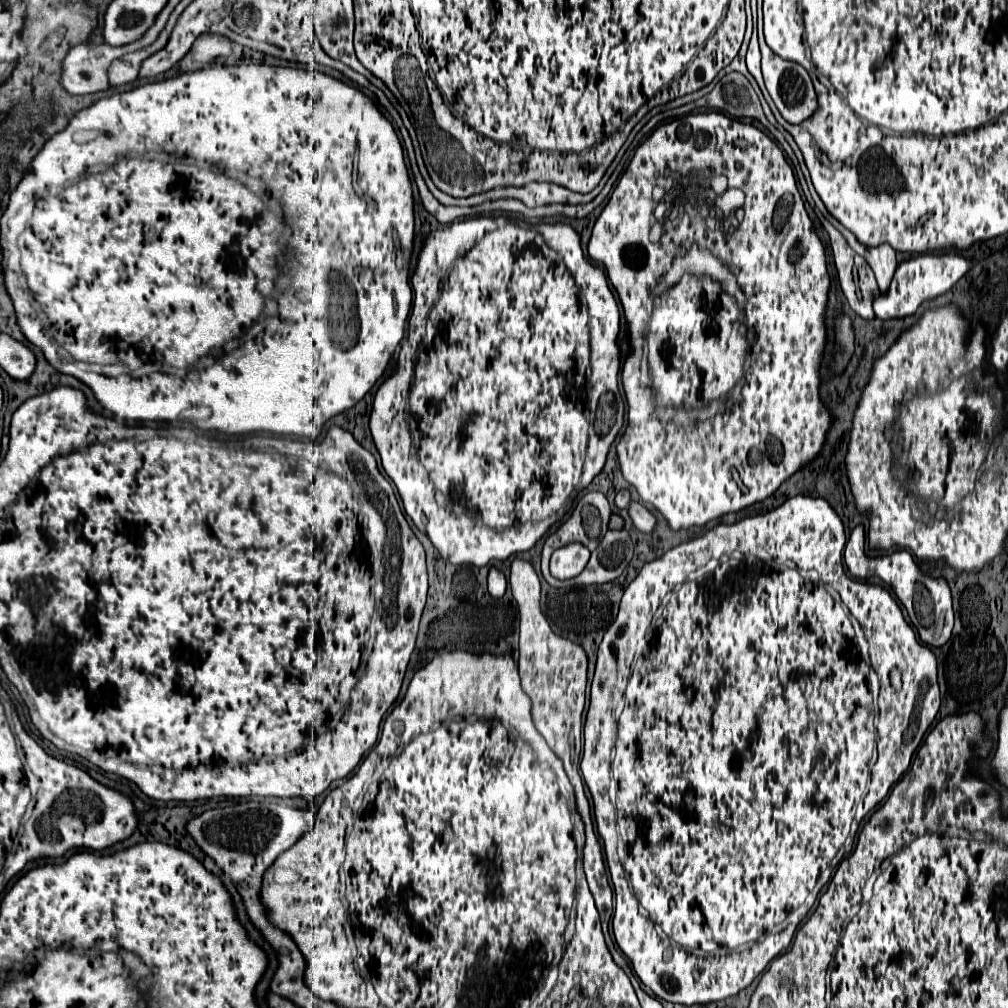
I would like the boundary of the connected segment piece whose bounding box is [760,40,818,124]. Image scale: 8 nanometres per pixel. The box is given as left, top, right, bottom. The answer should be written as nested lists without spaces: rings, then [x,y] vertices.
[[[762,40],[760,42],[760,50],[762,50],[762,74],[764,74],[764,82],[766,82],[766,88],[778,108],[778,112],[782,114],[782,118],[790,124],[800,124],[804,120],[808,120],[814,112],[816,112],[816,92],[814,92],[814,86],[812,86],[812,80],[808,76],[808,72],[796,64],[796,62],[790,62],[790,60],[784,60],[780,56],[776,56],[768,46],[766,42]]]

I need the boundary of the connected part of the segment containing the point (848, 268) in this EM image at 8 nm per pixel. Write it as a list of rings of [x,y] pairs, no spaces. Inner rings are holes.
[[[815,210],[815,213],[823,228],[830,234],[834,262],[836,262],[838,276],[840,276],[840,286],[842,286],[842,292],[844,292],[850,308],[866,320],[874,318],[872,298],[878,294],[878,286],[876,286],[872,268],[868,266],[868,262],[864,262],[864,258],[860,258],[848,246],[844,236],[824,218],[821,212]]]

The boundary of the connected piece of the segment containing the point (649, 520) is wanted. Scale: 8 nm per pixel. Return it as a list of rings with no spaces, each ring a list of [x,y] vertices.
[[[630,502],[630,518],[634,522],[634,526],[640,530],[640,532],[654,532],[656,528],[656,516],[644,506],[644,504],[638,504],[638,502]]]

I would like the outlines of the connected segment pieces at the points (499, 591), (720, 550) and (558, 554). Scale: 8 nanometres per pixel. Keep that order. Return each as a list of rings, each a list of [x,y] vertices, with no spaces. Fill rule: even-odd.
[[[490,568],[490,574],[488,574],[488,592],[490,592],[494,598],[502,598],[504,592],[506,592],[506,586],[508,586],[506,576],[504,576],[500,570]]]
[[[794,496],[790,500],[786,500],[782,506],[753,516],[746,516],[734,524],[719,523],[703,535],[697,536],[694,540],[688,540],[672,550],[668,550],[662,558],[648,562],[642,566],[640,574],[630,582],[630,586],[624,590],[622,602],[619,605],[619,611],[612,624],[606,629],[602,644],[597,650],[597,661],[594,677],[591,684],[590,706],[586,714],[586,722],[583,728],[583,712],[582,710],[582,729],[584,737],[584,750],[582,750],[582,762],[580,762],[580,772],[584,783],[588,784],[590,794],[593,800],[593,814],[596,824],[598,824],[598,832],[604,840],[604,852],[606,852],[606,862],[610,873],[611,882],[614,882],[614,936],[618,946],[622,948],[622,952],[628,956],[628,960],[632,962],[632,968],[636,972],[636,976],[662,1000],[668,1002],[676,1002],[676,1004],[708,1004],[708,1002],[720,1002],[726,1000],[730,996],[736,996],[740,990],[748,988],[754,978],[758,974],[764,972],[764,968],[770,964],[772,958],[776,958],[780,952],[784,952],[790,942],[792,936],[798,928],[798,924],[804,920],[804,916],[808,914],[810,908],[817,900],[818,894],[822,887],[826,885],[833,875],[835,868],[848,855],[852,849],[855,835],[859,829],[863,818],[876,808],[876,804],[880,804],[886,794],[890,792],[890,788],[900,780],[900,776],[910,767],[912,754],[916,752],[916,748],[920,746],[926,730],[930,728],[930,724],[934,722],[934,718],[940,709],[940,689],[938,683],[938,666],[937,660],[932,654],[932,650],[928,646],[924,646],[918,638],[916,632],[906,624],[900,606],[896,604],[896,600],[880,586],[872,586],[872,584],[862,584],[856,582],[852,578],[848,578],[848,574],[842,568],[840,562],[840,554],[844,550],[844,544],[847,539],[844,536],[844,526],[842,520],[838,518],[838,514],[830,508],[830,504],[824,498],[810,498],[810,496]],[[654,612],[662,612],[658,618],[652,618]],[[898,668],[902,674],[902,688],[894,690],[890,684],[890,670]]]
[[[570,544],[554,550],[550,558],[550,572],[558,580],[570,580],[578,576],[588,564],[590,552],[582,544]]]

